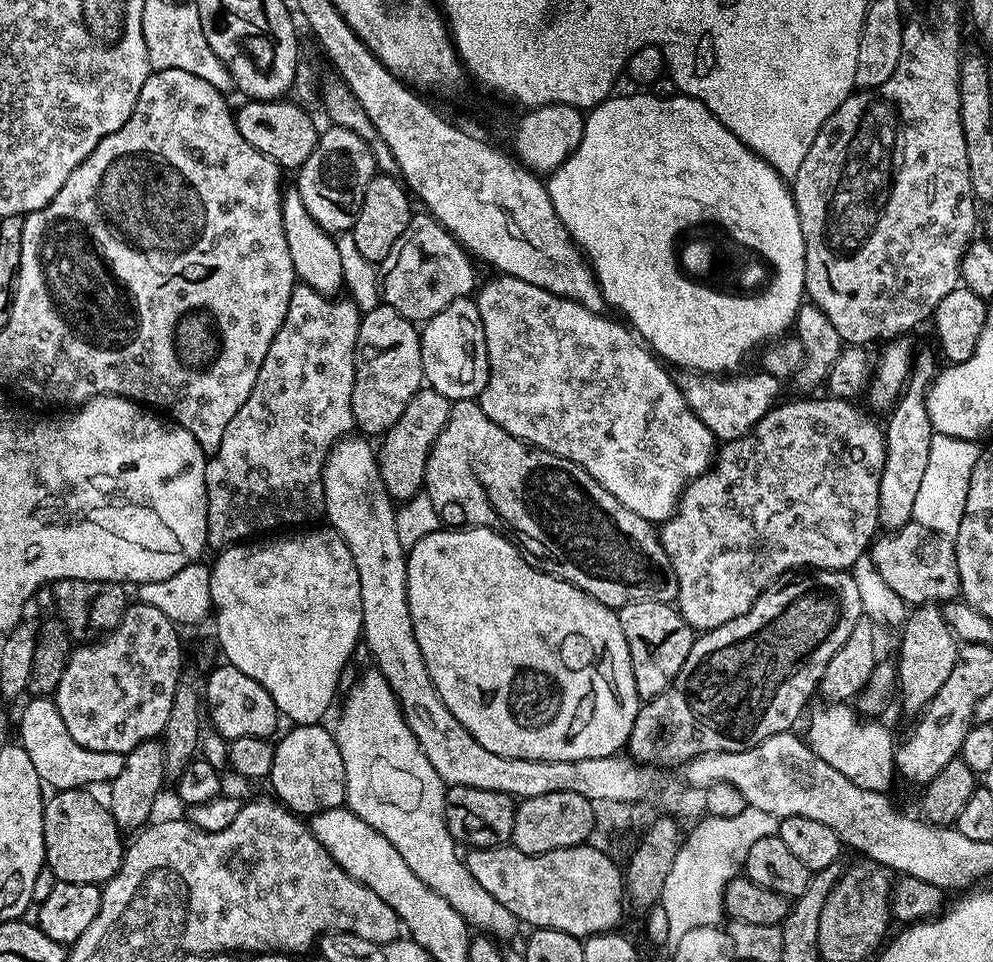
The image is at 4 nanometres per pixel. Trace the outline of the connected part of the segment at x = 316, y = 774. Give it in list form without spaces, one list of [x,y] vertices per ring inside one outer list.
[[[323,723],[319,724],[297,724],[295,726],[289,727],[289,732],[285,734],[284,737],[279,741],[278,739],[274,744],[274,766],[270,770],[270,774],[267,779],[272,783],[272,788],[276,791],[274,794],[275,799],[279,803],[283,804],[289,812],[296,813],[297,816],[301,818],[311,818],[319,814],[319,812],[325,812],[326,810],[334,810],[335,808],[341,807],[346,800],[346,766],[342,762],[342,750],[338,750],[338,742],[336,741],[335,735],[331,731],[328,732],[324,729],[325,725]]]

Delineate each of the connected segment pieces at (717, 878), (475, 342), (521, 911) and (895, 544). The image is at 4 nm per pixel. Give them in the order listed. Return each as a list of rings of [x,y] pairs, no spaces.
[[[747,806],[739,812],[738,816],[714,817],[707,815],[701,817],[693,826],[690,834],[683,837],[678,854],[675,855],[674,864],[670,874],[666,876],[663,887],[660,908],[668,926],[668,944],[674,946],[687,931],[696,930],[701,926],[715,927],[723,921],[725,888],[733,878],[741,873],[746,856],[759,839],[775,836],[779,833],[779,819],[767,814],[757,807]]]
[[[475,299],[450,302],[446,310],[427,320],[420,332],[420,349],[427,387],[453,402],[479,397],[488,381],[488,351]]]
[[[585,842],[533,856],[511,846],[468,848],[462,863],[470,870],[474,882],[490,898],[502,902],[510,914],[520,919],[521,925],[529,929],[557,928],[571,936],[587,938],[619,929],[626,909],[621,865],[594,845]]]
[[[913,522],[881,535],[873,543],[870,555],[886,586],[908,606],[952,602],[960,596],[955,543],[926,526]]]

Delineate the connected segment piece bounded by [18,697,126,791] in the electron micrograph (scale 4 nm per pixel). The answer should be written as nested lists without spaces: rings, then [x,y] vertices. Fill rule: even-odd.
[[[31,697],[20,718],[18,742],[26,750],[41,783],[55,791],[111,784],[125,765],[126,754],[116,751],[86,750],[71,737],[55,701],[51,697]]]

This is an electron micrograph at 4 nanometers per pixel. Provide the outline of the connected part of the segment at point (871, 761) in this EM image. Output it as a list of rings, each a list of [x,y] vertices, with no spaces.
[[[825,703],[812,716],[808,724],[806,743],[809,748],[822,758],[822,762],[830,762],[834,770],[846,774],[854,786],[862,786],[862,790],[871,792],[889,791],[892,779],[897,779],[896,761],[894,759],[894,739],[883,728],[880,722],[869,722],[862,718],[855,707],[847,703]]]

